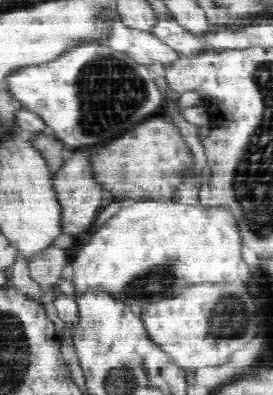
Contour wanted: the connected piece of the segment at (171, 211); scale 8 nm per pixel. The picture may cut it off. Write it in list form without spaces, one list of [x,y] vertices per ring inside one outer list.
[[[124,198],[118,200],[121,209],[109,218],[95,233],[91,234],[67,266],[69,281],[73,281],[73,298],[89,292],[105,292],[113,299],[133,307],[147,307],[151,299],[163,298],[163,295],[177,295],[185,285],[191,283],[221,283],[221,281],[247,281],[249,269],[241,259],[241,237],[235,225],[235,219],[225,209],[203,209],[184,205],[173,199]]]

